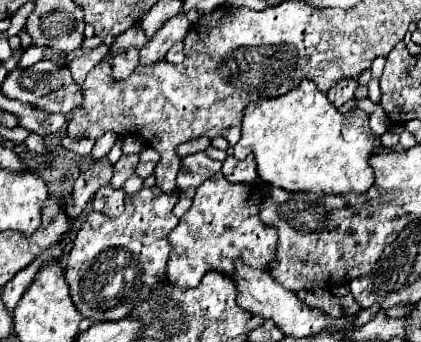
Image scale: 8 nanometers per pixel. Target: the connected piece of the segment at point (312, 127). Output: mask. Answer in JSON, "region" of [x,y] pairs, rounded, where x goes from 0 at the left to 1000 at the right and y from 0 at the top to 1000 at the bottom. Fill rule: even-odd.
{"region":[[[724,231],[686,272],[653,289],[620,289],[577,330],[577,395],[558,424],[558,459],[582,465],[591,447],[606,459],[610,506],[625,529],[677,558],[724,558],[724,564],[862,564],[886,541],[886,494],[876,459],[886,453],[891,395],[876,371],[876,342],[867,325],[843,319],[829,330],[805,330],[777,289],[772,272],[753,266],[743,237]]]}

